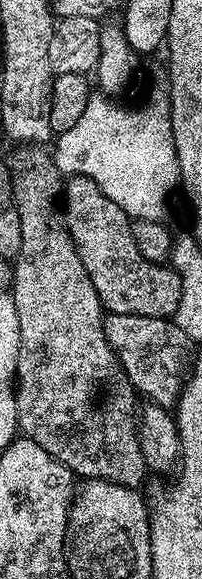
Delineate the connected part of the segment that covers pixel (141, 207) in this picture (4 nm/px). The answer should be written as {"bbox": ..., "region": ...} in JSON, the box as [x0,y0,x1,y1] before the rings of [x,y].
{"bbox":[56,80,181,222],"region":[[[164,80],[155,82],[145,102],[134,109],[113,101],[116,100],[105,95],[90,96],[79,123],[56,134],[57,166],[66,174],[77,172],[92,179],[107,199],[121,201],[119,207],[129,218],[164,222],[169,213],[169,192],[178,188],[181,175],[171,127],[168,84]]]}

